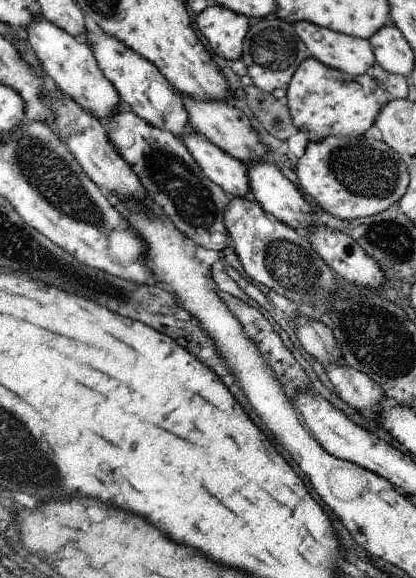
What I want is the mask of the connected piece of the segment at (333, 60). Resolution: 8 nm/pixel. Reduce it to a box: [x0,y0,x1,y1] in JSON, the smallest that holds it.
[294,21,375,77]

